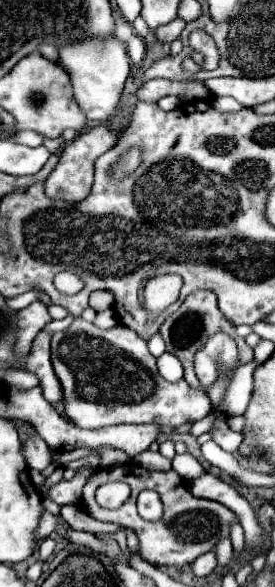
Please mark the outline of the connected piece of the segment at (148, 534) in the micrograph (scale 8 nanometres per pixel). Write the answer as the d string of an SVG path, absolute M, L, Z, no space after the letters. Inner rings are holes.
M127 462L123 466L115 466L113 470L97 470L95 474L91 474L91 478L87 480L87 484L83 488L83 506L85 506L87 514L93 516L95 520L117 522L125 528L135 530L141 540L141 550L139 550L141 558L155 566L183 568L183 566L193 564L201 554L213 550L219 540L229 538L231 524L239 522L237 516L227 506L213 502L213 500L195 498L189 492L187 482L175 470L169 470L169 472L145 470L137 462ZM107 482L125 482L131 486L131 498L119 510L105 510L95 502L95 490ZM147 488L161 494L161 500L165 506L165 516L159 522L147 522L137 514L135 498L141 490L147 490Z

